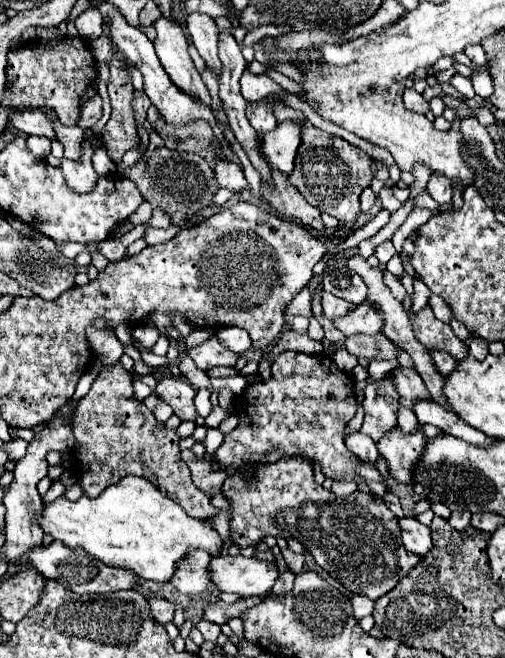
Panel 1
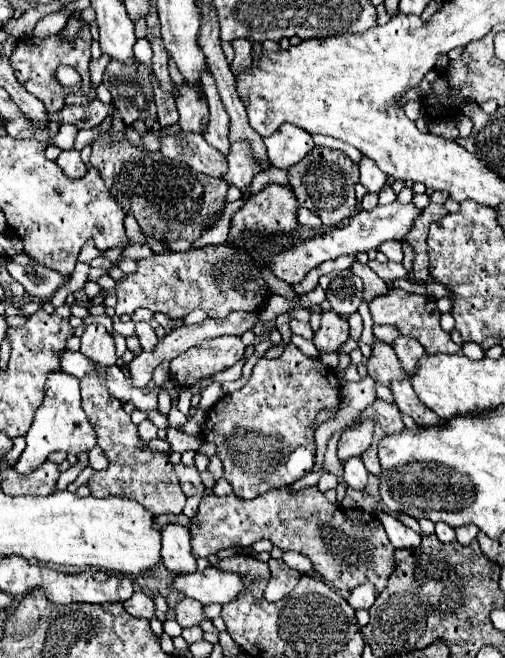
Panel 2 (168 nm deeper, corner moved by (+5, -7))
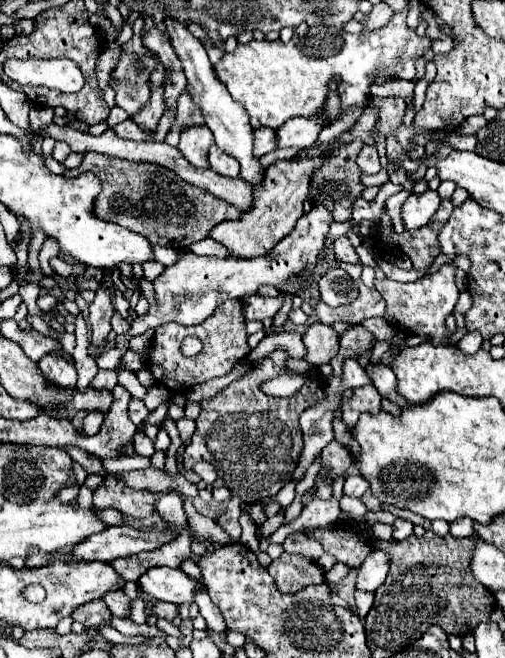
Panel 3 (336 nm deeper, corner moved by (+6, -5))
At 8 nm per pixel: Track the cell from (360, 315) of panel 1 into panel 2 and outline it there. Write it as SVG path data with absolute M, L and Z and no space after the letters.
M390 288L386 294L372 300L372 320L374 324L396 326L402 336L418 340L424 346L426 354L462 354L462 348L454 344L450 334L440 328L440 310L436 306L436 298L432 296L420 296L402 288Z

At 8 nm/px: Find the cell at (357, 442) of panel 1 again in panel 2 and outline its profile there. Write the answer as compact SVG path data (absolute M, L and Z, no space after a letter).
M354 458L354 460L348 460L344 464L344 482L354 488L354 490L364 490L366 486L366 478L368 478L368 472L362 464L362 458Z

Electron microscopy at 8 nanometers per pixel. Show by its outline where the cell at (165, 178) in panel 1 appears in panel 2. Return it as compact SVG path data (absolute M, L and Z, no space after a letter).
M114 110L114 126L108 134L102 134L92 144L90 164L100 172L112 198L122 204L126 214L138 220L146 236L160 242L196 240L206 224L220 218L228 184L222 178L198 174L186 164L170 160L160 152L142 152L140 148L126 144L126 140L106 144L106 136L118 136L118 132L124 132L124 128L126 124L122 122L118 110Z

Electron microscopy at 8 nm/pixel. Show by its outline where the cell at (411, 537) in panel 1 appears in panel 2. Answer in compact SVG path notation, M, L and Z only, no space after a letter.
M376 512L374 516L384 526L384 530L388 534L390 542L394 544L394 548L416 548L420 544L420 534L416 534L414 530L410 530L408 526L404 526L402 522L398 522L388 512Z

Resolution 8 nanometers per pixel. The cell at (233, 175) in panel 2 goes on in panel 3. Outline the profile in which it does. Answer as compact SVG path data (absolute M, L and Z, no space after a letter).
M271 128L255 130L253 138L255 138L255 146L253 146L255 158L261 158L267 152L273 152L275 146L277 146L277 136L275 136L275 130L271 130Z

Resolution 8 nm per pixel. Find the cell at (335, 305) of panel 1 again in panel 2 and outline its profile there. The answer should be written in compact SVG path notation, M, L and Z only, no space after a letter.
M322 312L322 324L320 330L314 334L314 346L322 354L338 352L342 344L346 344L350 338L348 334L348 322L342 320L336 312Z

